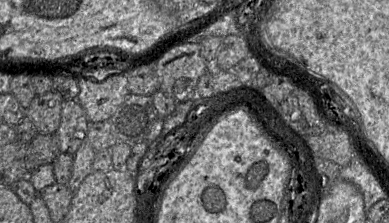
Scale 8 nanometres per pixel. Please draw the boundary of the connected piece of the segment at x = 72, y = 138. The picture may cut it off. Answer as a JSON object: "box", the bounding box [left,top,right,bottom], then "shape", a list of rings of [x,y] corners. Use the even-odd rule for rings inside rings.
{"box":[55,99,89,155],"shape":[[[66,99],[62,103],[61,121],[55,133],[59,153],[74,155],[87,140],[89,120],[85,110],[75,99]]]}

